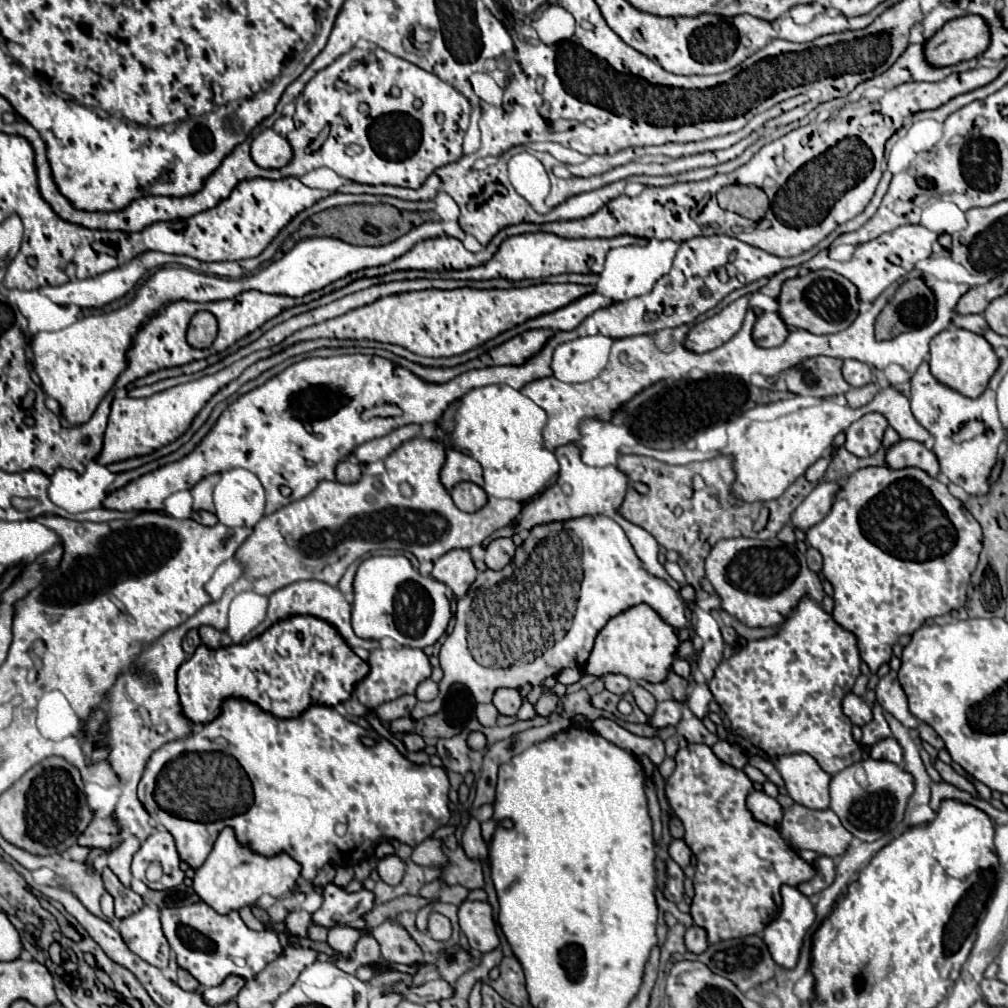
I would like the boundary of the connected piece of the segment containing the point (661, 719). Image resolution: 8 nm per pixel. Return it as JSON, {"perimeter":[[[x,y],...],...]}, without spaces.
{"perimeter":[[[673,700],[659,702],[655,714],[649,718],[649,724],[655,730],[663,730],[667,726],[677,726],[679,720],[681,720],[681,708],[683,708],[683,704],[673,702]]]}

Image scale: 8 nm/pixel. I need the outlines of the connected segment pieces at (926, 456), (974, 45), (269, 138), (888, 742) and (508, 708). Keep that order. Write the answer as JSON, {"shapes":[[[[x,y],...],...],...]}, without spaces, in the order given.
{"shapes":[[[[901,440],[899,444],[891,446],[887,450],[887,466],[889,468],[917,466],[925,470],[929,476],[939,474],[937,456],[933,456],[933,452],[925,448],[925,444],[917,444],[915,440]]],[[[963,16],[947,22],[925,40],[925,62],[935,68],[959,64],[975,58],[989,46],[989,28],[979,16]]],[[[267,128],[251,142],[251,156],[261,168],[283,168],[293,158],[293,150],[285,136]]],[[[889,736],[889,738],[879,740],[873,746],[871,758],[875,758],[875,760],[889,760],[889,762],[901,764],[903,762],[903,748],[899,746],[899,742],[893,736]]],[[[499,688],[493,696],[493,704],[499,710],[499,714],[515,716],[521,708],[521,694],[515,688]]]]}

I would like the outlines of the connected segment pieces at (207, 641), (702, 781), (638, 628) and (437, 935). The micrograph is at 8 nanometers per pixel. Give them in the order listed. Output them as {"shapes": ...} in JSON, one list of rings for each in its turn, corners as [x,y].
{"shapes":[[[[201,626],[199,628],[199,636],[201,636],[203,644],[209,646],[209,648],[223,648],[223,646],[231,646],[233,644],[233,640],[229,640],[227,632],[215,630],[211,626]]],[[[689,744],[687,748],[677,750],[675,762],[675,770],[665,784],[665,794],[673,812],[683,822],[685,842],[697,858],[693,878],[695,896],[689,914],[693,916],[695,926],[707,930],[709,944],[753,934],[761,936],[765,926],[781,912],[781,886],[789,884],[797,888],[799,884],[809,882],[813,878],[813,866],[805,862],[797,852],[793,852],[793,848],[789,848],[789,844],[781,840],[781,834],[773,826],[761,824],[747,810],[745,798],[753,788],[753,782],[749,780],[749,776],[745,776],[743,770],[717,760],[717,756],[713,756],[713,750],[705,744]]],[[[637,604],[613,616],[597,634],[593,652],[585,664],[585,672],[599,678],[607,674],[623,674],[635,682],[665,682],[669,672],[673,670],[673,660],[677,658],[679,644],[681,642],[677,630],[671,624],[665,624],[665,620],[661,620],[661,616],[657,616],[657,612],[653,612],[653,608],[649,608],[647,604]]],[[[433,912],[433,914],[429,916],[427,932],[431,934],[431,938],[445,942],[445,940],[449,940],[449,938],[451,938],[451,924],[449,924],[449,920],[447,920],[445,916],[441,916],[441,914],[435,914],[435,912]]]]}

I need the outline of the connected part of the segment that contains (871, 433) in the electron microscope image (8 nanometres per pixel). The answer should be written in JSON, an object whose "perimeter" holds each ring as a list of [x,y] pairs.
{"perimeter":[[[879,412],[865,414],[861,420],[853,422],[845,430],[845,436],[847,436],[845,448],[859,458],[867,458],[881,448],[883,434],[887,428],[889,428],[889,422]]]}

